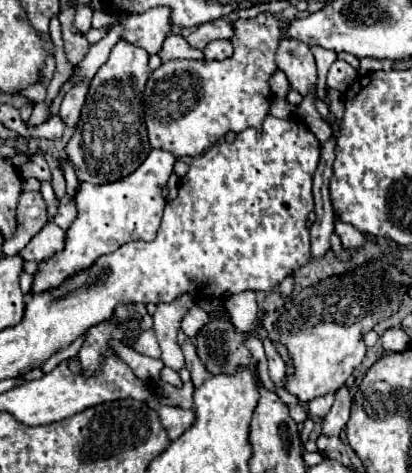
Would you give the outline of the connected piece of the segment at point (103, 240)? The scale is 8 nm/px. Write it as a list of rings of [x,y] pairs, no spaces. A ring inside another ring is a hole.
[[[152,149],[146,161],[132,175],[128,175],[128,179],[120,179],[120,183],[108,183],[104,187],[82,183],[74,197],[78,217],[66,231],[66,247],[62,253],[56,253],[54,257],[40,263],[40,269],[34,275],[32,293],[58,287],[72,273],[90,267],[100,255],[114,253],[128,241],[154,241],[166,205],[162,187],[166,187],[176,161],[178,157],[170,151]]]

